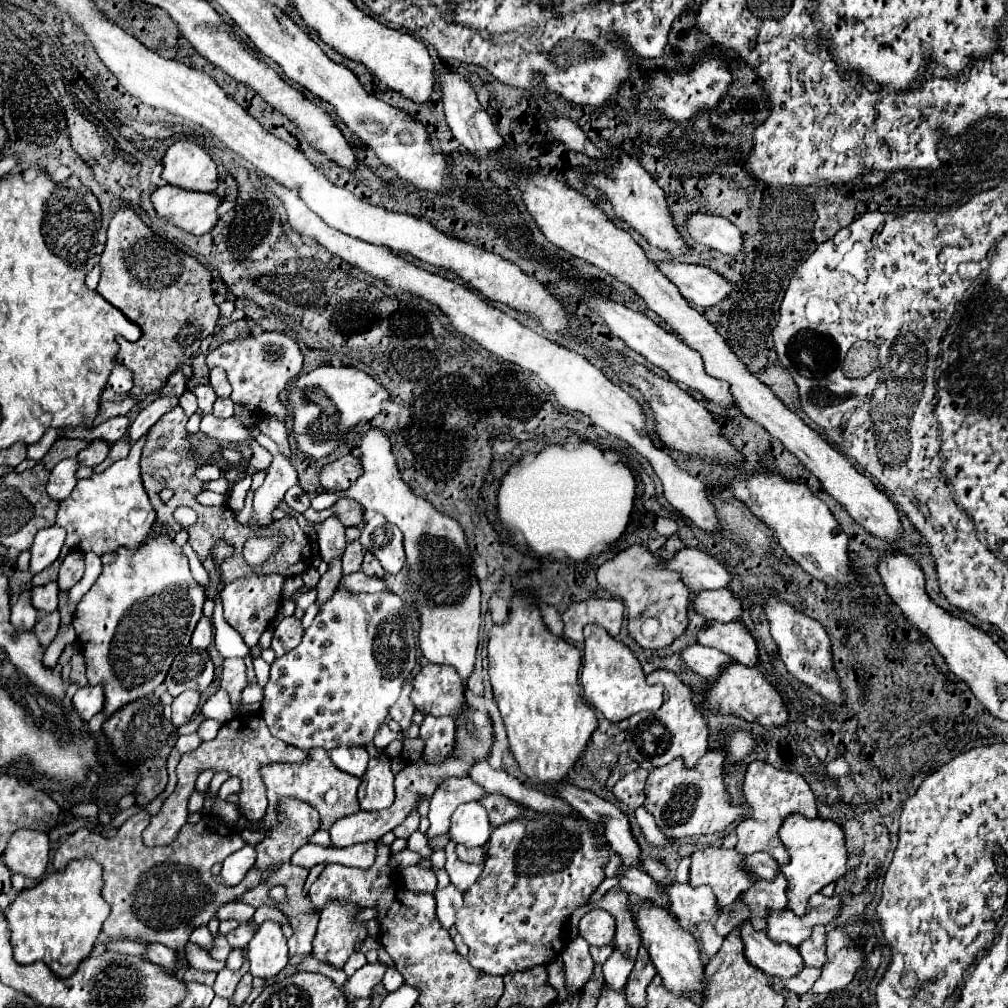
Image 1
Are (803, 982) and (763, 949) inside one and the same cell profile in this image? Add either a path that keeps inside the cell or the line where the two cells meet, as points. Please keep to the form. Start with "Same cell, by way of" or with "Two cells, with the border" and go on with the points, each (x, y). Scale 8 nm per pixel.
Two cells, with the border (769, 977), (788, 979), (797, 976), (797, 973), (799, 973), (799, 971), (801, 971), (801, 969), (804, 968), (804, 966)

